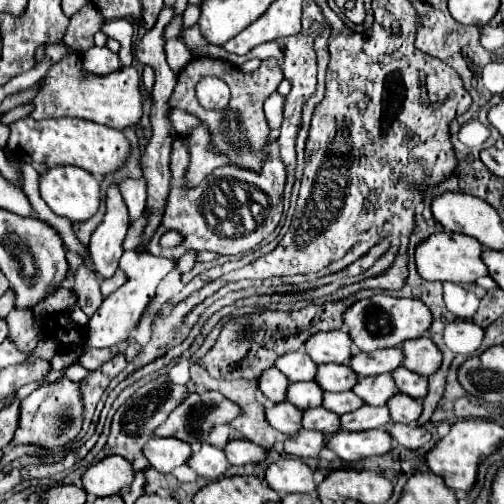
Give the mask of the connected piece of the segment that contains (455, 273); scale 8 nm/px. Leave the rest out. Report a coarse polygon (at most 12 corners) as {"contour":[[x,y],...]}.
{"contour":[[457,232],[417,244],[421,278],[475,282],[487,274],[481,244]]}

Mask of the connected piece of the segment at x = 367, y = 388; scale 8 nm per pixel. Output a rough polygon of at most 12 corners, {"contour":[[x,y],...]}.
{"contour":[[391,374],[359,378],[353,390],[365,404],[383,406],[397,386]]}

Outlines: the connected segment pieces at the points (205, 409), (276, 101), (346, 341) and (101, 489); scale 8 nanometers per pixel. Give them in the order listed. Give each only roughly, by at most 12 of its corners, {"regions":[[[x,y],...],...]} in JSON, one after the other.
{"regions":[[[219,392],[191,394],[155,436],[205,442],[239,414]],[[275,92],[265,102],[271,142],[279,136],[283,100]],[[345,330],[317,332],[303,348],[315,360],[345,364],[351,338]],[[109,456],[89,466],[87,494],[111,496],[131,484],[133,468]]]}

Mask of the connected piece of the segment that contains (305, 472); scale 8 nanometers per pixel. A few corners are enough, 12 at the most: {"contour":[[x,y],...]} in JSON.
{"contour":[[299,458],[273,462],[267,484],[281,496],[313,492],[313,470]]}

